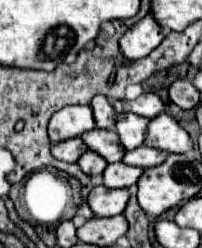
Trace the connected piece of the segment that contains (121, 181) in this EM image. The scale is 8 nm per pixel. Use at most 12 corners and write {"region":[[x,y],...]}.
{"region":[[111,163],[103,185],[123,189],[137,183],[143,171],[125,163]]}

